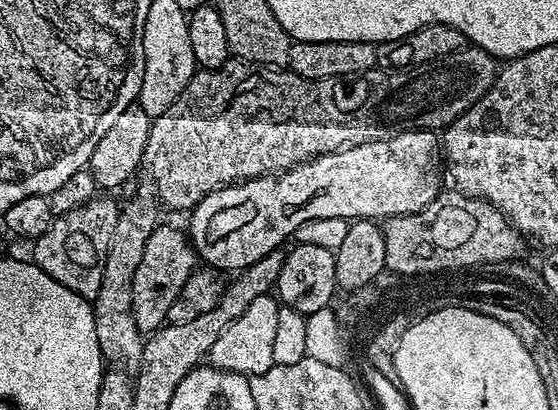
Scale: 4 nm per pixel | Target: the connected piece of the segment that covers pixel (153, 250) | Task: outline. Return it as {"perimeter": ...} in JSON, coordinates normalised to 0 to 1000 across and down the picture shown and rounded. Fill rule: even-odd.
{"perimeter":[[[290,546],[265,578],[263,602],[258,605],[258,624],[246,646],[237,700],[237,768],[256,820],[274,815],[299,783],[308,732],[323,722],[323,702],[330,702],[330,693],[346,673],[357,639],[339,578],[328,563],[324,571],[323,563]]]}

